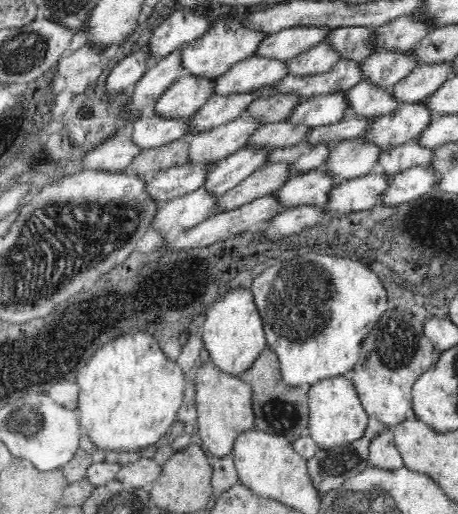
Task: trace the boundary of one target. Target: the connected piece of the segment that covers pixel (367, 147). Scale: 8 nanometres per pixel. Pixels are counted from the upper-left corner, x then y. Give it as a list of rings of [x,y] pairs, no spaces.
[[[365,136],[348,138],[340,141],[340,143],[331,150],[329,160],[327,160],[322,167],[329,169],[333,175],[337,175],[337,180],[346,181],[347,179],[369,175],[371,172],[377,171],[379,158],[381,158],[381,154],[383,154],[384,151],[377,141],[367,139]]]

